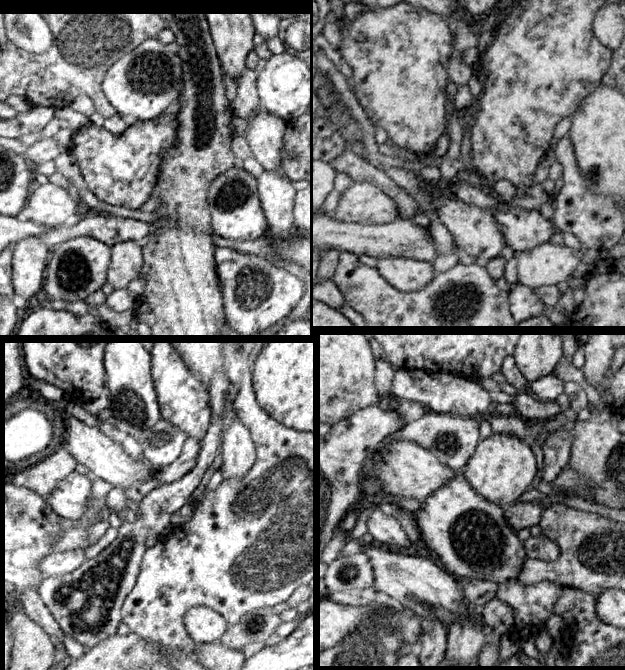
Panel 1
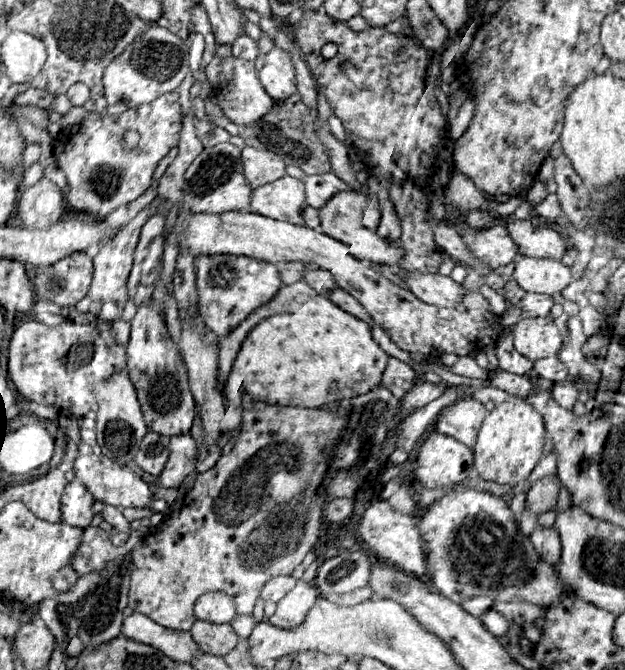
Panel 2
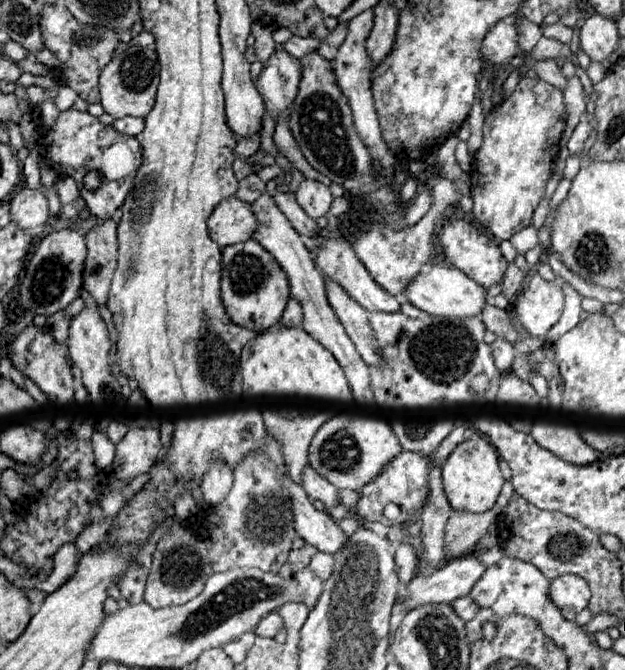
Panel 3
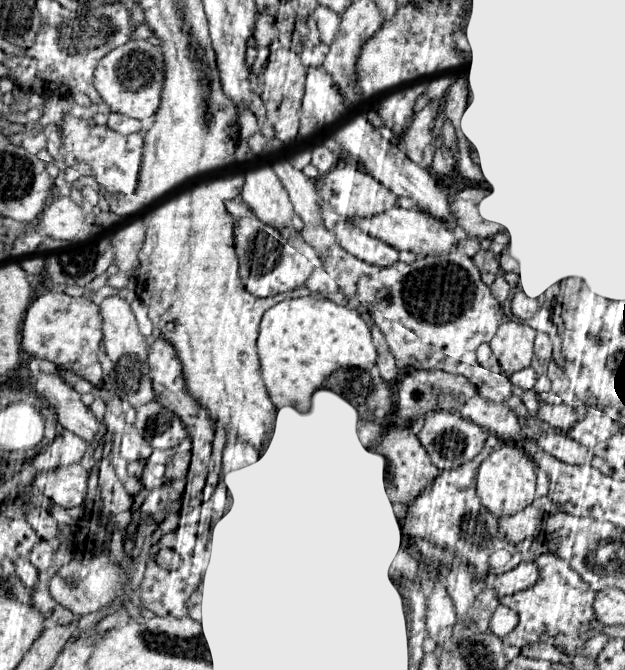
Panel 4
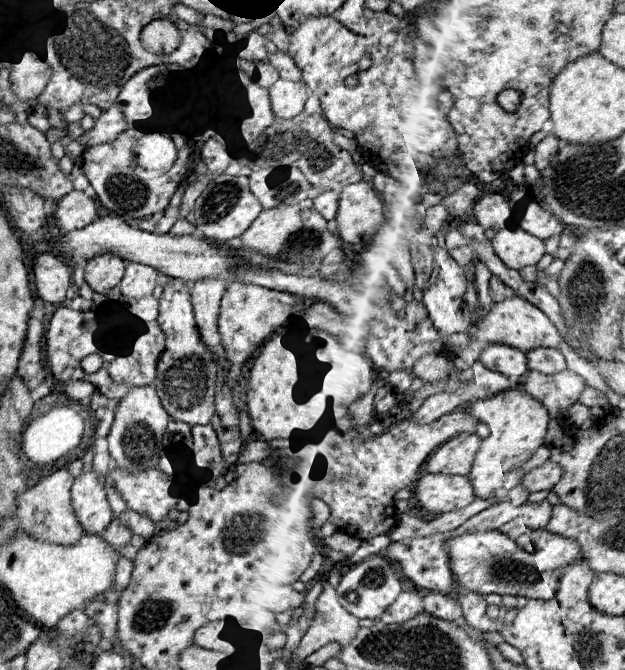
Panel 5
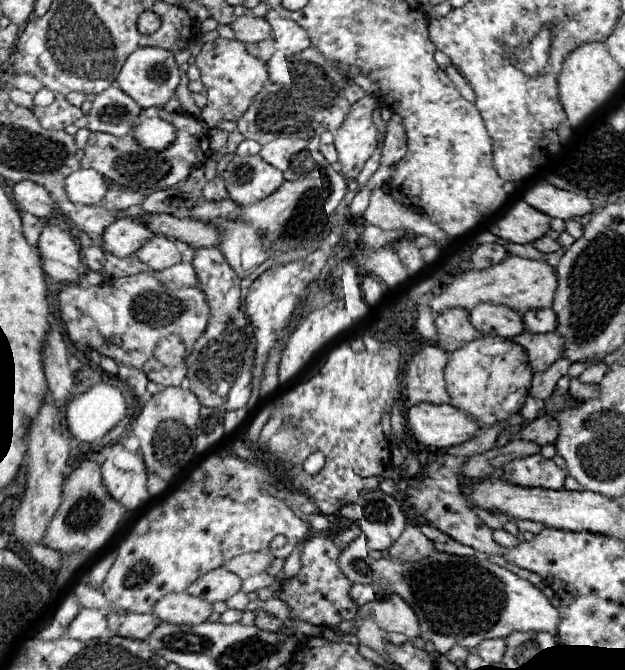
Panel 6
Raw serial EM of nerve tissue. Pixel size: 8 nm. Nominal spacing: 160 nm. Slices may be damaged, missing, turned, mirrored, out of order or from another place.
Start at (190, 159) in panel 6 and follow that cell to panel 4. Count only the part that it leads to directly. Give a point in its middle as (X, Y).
(106, 166)

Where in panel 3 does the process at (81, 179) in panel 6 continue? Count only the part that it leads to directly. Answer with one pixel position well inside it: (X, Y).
(29, 209)

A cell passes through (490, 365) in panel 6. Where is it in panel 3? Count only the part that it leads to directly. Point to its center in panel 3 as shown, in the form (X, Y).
(472, 479)

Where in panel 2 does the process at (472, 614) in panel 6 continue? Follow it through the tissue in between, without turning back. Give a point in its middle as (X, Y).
(380, 630)

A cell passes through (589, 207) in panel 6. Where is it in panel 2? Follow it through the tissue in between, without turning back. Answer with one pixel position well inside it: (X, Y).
(534, 237)

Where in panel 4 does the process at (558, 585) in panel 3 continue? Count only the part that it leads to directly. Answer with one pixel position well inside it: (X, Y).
(612, 607)

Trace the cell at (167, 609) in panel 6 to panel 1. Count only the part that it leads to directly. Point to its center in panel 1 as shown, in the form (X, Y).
(216, 658)

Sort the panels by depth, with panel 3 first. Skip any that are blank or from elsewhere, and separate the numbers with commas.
3, 4, 1, 2, 5, 6

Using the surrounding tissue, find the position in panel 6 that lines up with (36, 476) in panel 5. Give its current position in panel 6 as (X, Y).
(67, 460)

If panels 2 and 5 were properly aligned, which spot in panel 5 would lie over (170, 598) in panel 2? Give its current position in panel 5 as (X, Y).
(167, 631)

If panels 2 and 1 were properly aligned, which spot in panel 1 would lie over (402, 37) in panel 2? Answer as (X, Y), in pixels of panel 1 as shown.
(417, 13)

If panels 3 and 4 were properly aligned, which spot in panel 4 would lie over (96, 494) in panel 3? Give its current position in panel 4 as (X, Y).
(129, 514)

